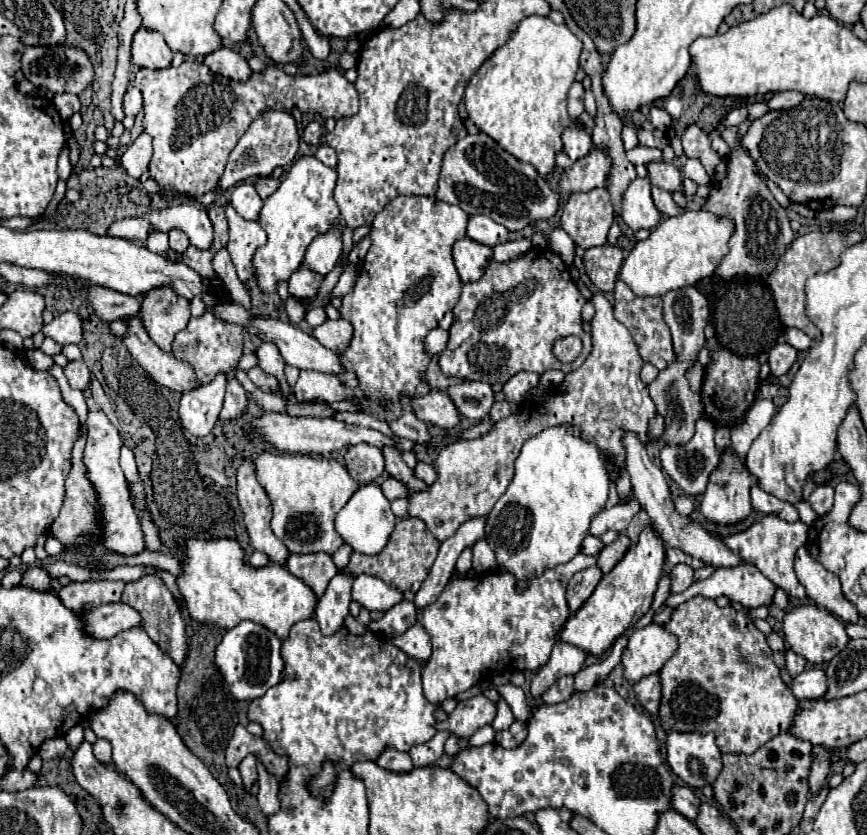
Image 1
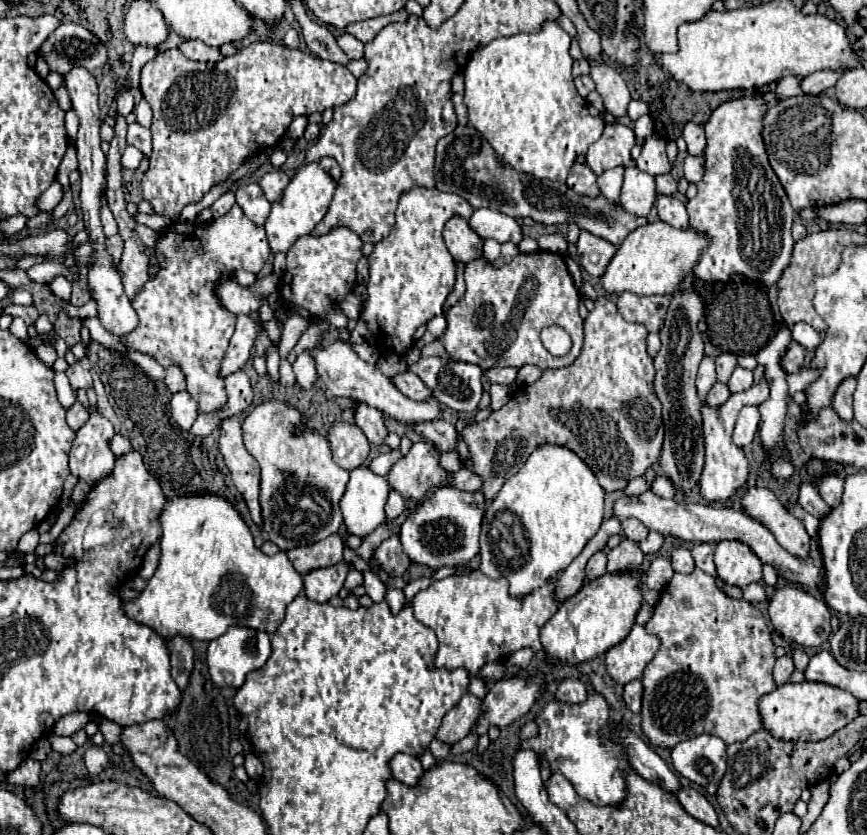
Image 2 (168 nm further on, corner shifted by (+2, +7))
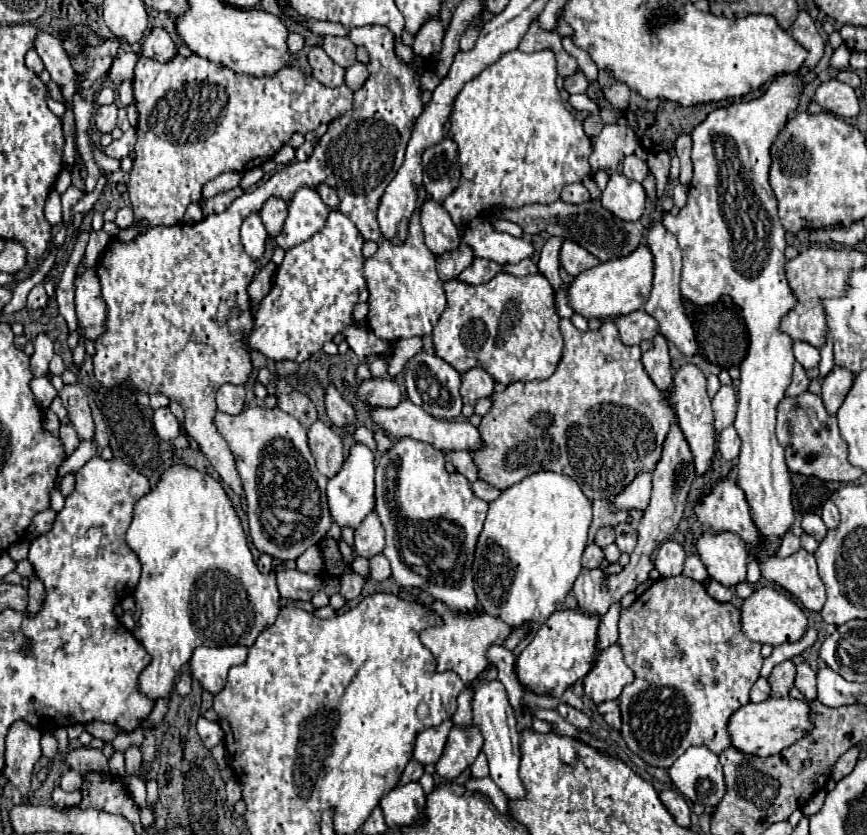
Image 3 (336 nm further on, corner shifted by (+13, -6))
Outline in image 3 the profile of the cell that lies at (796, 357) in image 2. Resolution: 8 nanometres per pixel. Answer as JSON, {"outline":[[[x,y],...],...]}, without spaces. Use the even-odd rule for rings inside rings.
{"outline":[[[795,362],[795,368],[793,368],[793,378],[791,378],[791,384],[789,384],[789,388],[787,388],[785,396],[799,396],[799,394],[807,392],[807,388],[809,388],[809,378],[807,378],[807,372],[805,372],[805,368],[803,368],[799,362]]]}

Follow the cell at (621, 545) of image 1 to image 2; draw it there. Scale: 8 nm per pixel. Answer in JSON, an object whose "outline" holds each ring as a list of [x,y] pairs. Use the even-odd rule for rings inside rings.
{"outline":[[[622,539],[622,543],[608,553],[608,571],[616,573],[624,569],[638,569],[642,565],[642,559],[644,553],[640,545],[630,539]]]}

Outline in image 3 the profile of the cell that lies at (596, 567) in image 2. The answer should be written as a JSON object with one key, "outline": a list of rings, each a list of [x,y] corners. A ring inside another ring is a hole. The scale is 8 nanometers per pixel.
{"outline":[[[591,542],[583,552],[583,566],[585,568],[597,568],[603,558],[605,558],[603,548],[599,548],[595,542]]]}

